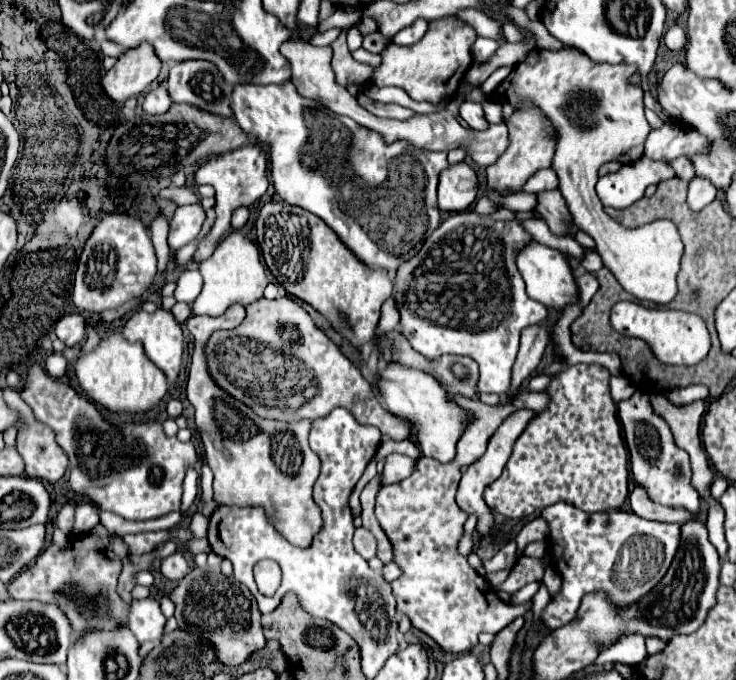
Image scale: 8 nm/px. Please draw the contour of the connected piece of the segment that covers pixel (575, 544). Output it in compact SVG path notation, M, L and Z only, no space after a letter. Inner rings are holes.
M558 502L544 508L542 518L550 526L550 548L558 552L560 558L566 558L554 560L554 568L562 578L562 596L554 598L542 612L548 628L552 628L552 618L560 618L556 626L568 624L576 616L582 596L588 592L604 590L618 606L636 602L636 598L642 598L664 578L680 540L680 524L650 522L622 510L588 514L566 502ZM614 564L616 572L612 572Z

